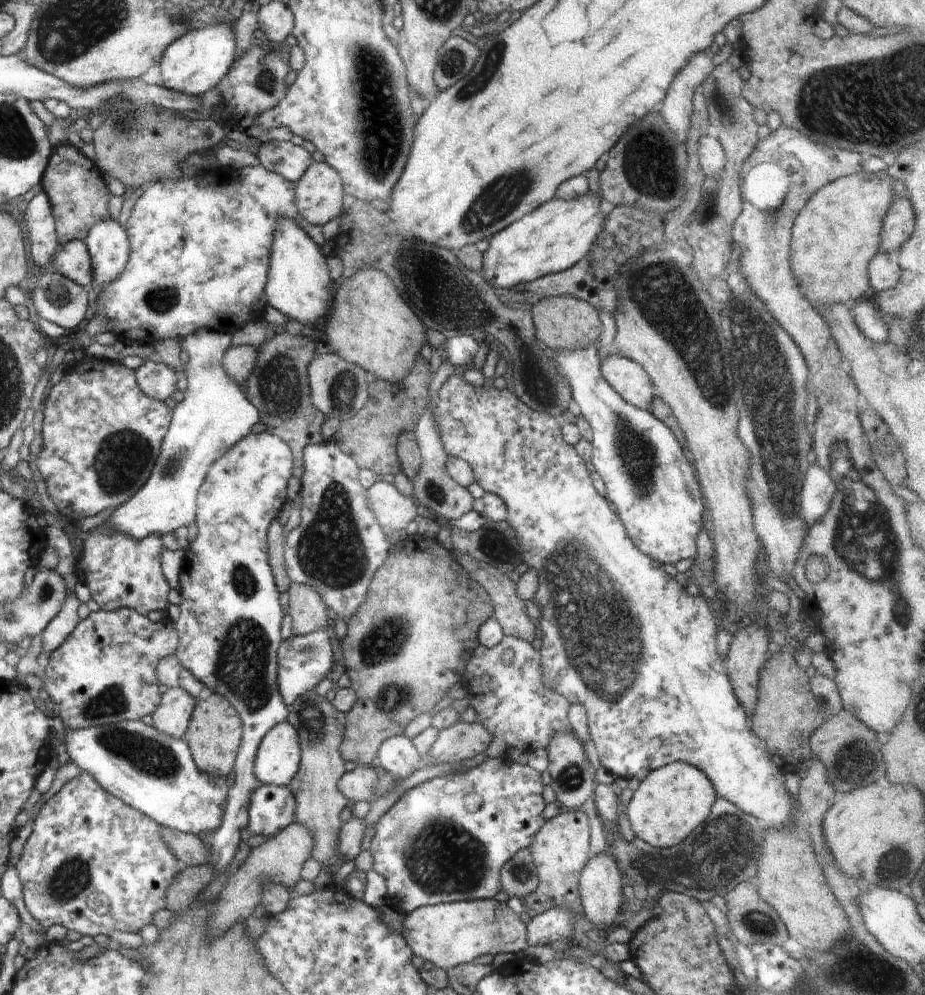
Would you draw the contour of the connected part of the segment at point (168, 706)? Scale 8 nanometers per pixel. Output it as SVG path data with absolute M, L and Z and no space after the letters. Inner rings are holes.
M169 687L152 714L153 727L176 740L184 739L195 704L196 699L183 688Z

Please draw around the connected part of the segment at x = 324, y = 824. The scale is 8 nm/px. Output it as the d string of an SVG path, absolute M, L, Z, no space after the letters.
M316 690L306 692L289 706L287 721L296 728L300 740L300 768L296 776L287 784L296 800L294 823L314 830L314 848L312 858L320 864L330 866L336 871L341 865L336 858L338 854L338 832L341 828L340 812L350 802L338 790L338 780L345 773L345 760L340 756L340 745L343 742L346 715L336 710L327 697L316 694Z

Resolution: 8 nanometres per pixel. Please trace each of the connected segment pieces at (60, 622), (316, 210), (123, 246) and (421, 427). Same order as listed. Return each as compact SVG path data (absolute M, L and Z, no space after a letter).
M68 591L64 606L43 630L42 650L44 652L52 652L56 648L60 648L62 642L72 634L72 629L78 626L78 622L80 622L77 614L79 604L80 602L76 598L75 592Z
M314 161L295 182L295 196L301 218L324 225L343 209L343 182L334 168Z
M104 220L94 224L84 242L90 249L92 264L92 276L95 277L92 287L102 288L116 278L122 276L130 262L131 252L128 252L128 236L126 229L118 221Z
M426 409L419 417L414 433L422 462L420 462L420 470L418 470L418 474L416 474L416 478L414 478L412 483L414 487L413 498L418 505L426 506L436 519L445 520L449 523L460 518L463 514L468 514L468 512L473 510L474 498L467 487L460 486L457 482L454 482L448 474L445 465L448 454L444 450L444 446L442 446L440 430L438 430L430 410Z

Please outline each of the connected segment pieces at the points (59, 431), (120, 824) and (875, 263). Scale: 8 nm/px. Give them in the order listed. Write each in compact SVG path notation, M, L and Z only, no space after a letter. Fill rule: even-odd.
M98 358L86 360L86 362L79 359L72 369L66 370L60 382L54 384L54 387L49 389L49 395L42 402L41 407L44 409L42 430L40 432L42 444L40 452L38 453L38 459L36 460L36 466L46 484L50 499L54 502L62 517L68 518L72 526L82 518L100 514L102 510L112 510L112 508L120 507L147 483L156 459L160 454L162 440L164 440L164 436L166 436L166 432L168 432L168 425L170 424L173 411L166 405L165 401L156 400L148 396L147 393L139 387L134 369L128 369L118 361L98 360Z
M80 771L77 777L72 778L62 789L52 798L48 799L42 806L38 815L33 822L32 832L24 844L22 854L15 868L22 883L23 898L26 908L34 920L44 929L49 928L53 924L60 924L68 930L80 932L82 936L98 936L98 934L109 935L110 932L139 932L146 924L151 924L152 916L161 908L166 906L166 890L168 886L174 882L178 871L178 861L174 858L174 854L168 850L168 846L164 844L164 840L160 838L160 825L154 822L149 816L128 805L119 797L108 793L103 785L90 776L88 772Z
M878 251L868 264L871 292L877 294L894 288L900 280L901 268L894 256Z

